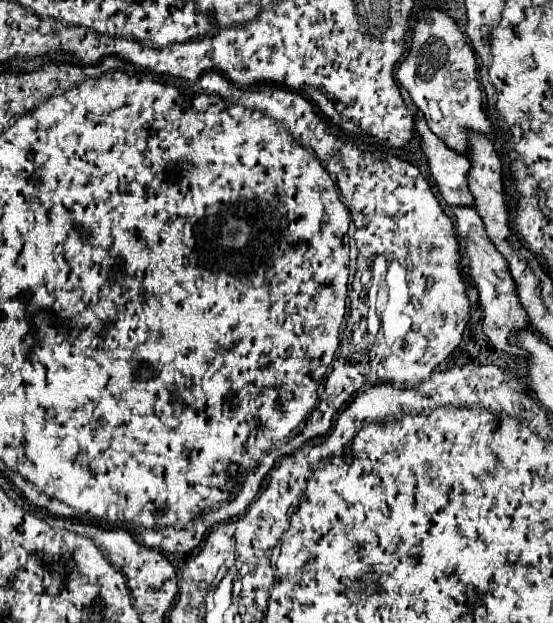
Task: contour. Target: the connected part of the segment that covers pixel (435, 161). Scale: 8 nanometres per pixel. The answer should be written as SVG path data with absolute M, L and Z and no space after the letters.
M416 112L416 134L420 138L420 148L428 158L430 172L440 188L442 198L450 204L466 204L472 206L472 194L466 184L466 172L470 170L470 162L460 152L452 152L426 124L422 112Z

